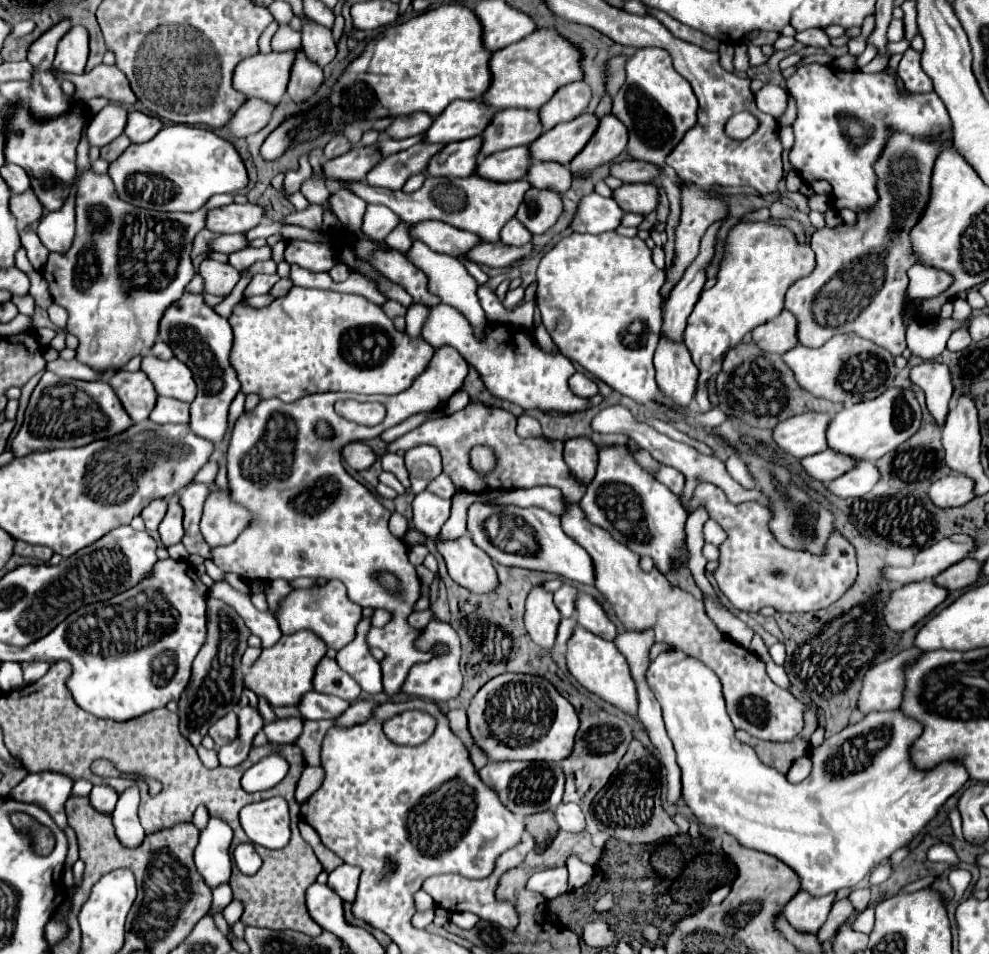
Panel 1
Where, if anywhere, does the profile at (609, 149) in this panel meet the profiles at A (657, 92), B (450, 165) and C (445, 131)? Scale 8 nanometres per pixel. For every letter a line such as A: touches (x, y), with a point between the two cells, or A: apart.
A: touches (625, 127)
B: apart
C: apart

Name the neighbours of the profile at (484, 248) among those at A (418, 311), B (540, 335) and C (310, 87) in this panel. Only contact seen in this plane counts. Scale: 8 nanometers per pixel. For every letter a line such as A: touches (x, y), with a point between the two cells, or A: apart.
A: apart
B: apart
C: apart

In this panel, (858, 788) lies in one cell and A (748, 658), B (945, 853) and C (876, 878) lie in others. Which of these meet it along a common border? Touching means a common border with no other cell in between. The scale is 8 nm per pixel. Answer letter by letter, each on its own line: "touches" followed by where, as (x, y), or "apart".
A: touches (715, 675)
B: apart
C: touches (877, 865)

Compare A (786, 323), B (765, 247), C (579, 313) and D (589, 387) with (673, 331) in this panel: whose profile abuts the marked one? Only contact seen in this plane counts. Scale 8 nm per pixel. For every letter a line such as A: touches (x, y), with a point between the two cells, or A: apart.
A: apart
B: touches (689, 316)
C: touches (662, 317)
D: apart

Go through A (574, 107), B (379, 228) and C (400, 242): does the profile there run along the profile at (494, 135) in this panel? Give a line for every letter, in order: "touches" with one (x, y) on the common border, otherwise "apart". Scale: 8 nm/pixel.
A: touches (539, 121)
B: apart
C: apart

